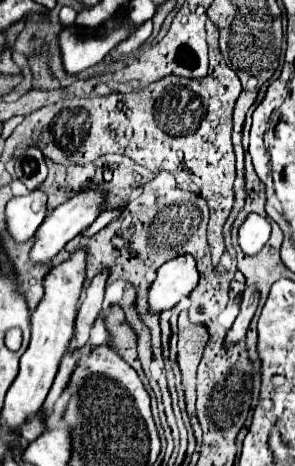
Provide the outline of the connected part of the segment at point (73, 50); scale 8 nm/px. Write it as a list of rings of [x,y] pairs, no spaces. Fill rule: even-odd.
[[[63,29],[59,35],[61,61],[67,75],[77,75],[111,51],[127,33],[113,33],[109,37],[77,37],[73,29]]]

